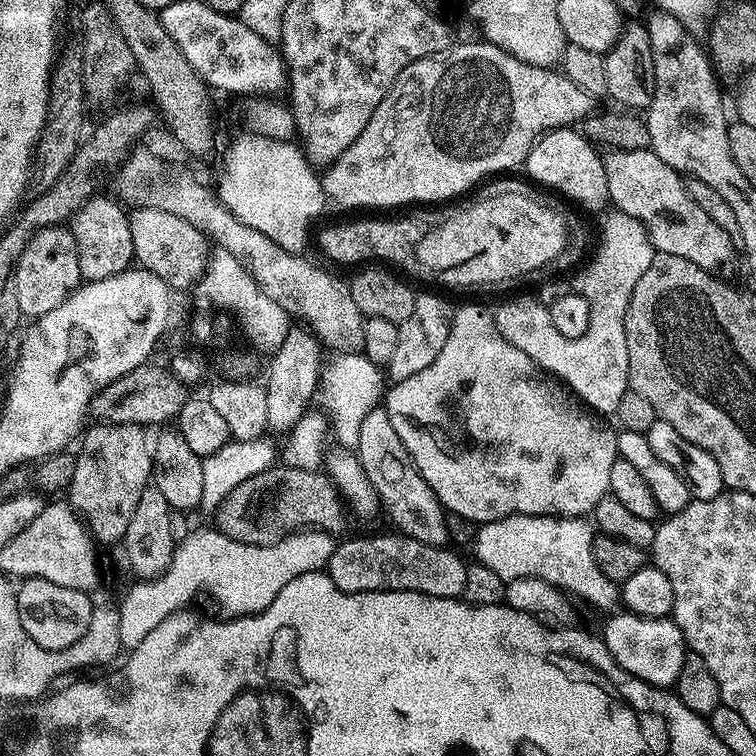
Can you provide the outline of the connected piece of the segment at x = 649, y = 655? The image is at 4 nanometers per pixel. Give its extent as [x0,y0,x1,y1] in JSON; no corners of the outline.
[602,610,686,689]

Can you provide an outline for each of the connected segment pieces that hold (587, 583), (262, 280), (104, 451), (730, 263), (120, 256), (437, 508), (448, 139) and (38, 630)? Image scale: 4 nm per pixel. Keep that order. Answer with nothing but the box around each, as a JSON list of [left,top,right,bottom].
[[475,516,621,609],[115,151,365,354],[66,422,154,544],[605,148,737,278],[70,194,134,282],[354,406,449,546],[322,42,593,208],[16,576,94,652]]

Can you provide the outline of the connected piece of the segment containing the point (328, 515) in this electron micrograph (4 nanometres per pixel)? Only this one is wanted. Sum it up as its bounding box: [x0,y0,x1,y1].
[216,466,345,548]

